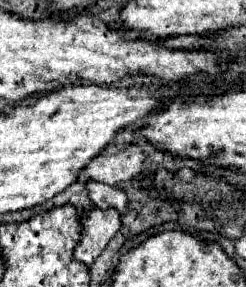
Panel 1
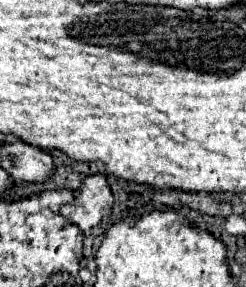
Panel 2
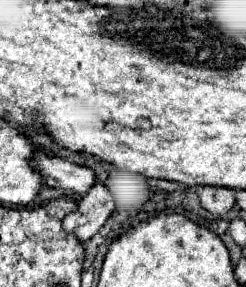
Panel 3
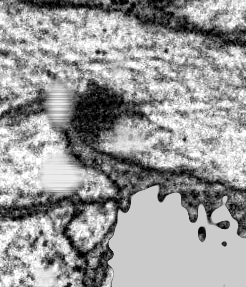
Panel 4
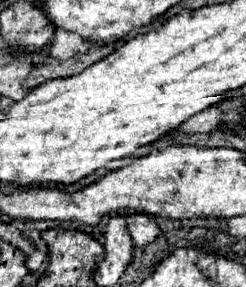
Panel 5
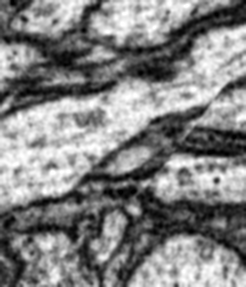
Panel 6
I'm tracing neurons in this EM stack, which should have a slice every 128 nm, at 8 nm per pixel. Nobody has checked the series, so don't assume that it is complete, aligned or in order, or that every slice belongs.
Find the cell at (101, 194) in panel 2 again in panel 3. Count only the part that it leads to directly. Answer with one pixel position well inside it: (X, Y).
(98, 205)

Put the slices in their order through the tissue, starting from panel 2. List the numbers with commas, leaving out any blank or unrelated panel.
2, 3, 4, 1, 6, 5

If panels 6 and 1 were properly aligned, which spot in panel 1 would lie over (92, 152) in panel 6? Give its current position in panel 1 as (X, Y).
(99, 143)

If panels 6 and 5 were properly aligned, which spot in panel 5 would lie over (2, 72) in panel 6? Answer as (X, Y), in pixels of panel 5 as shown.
(0, 64)

